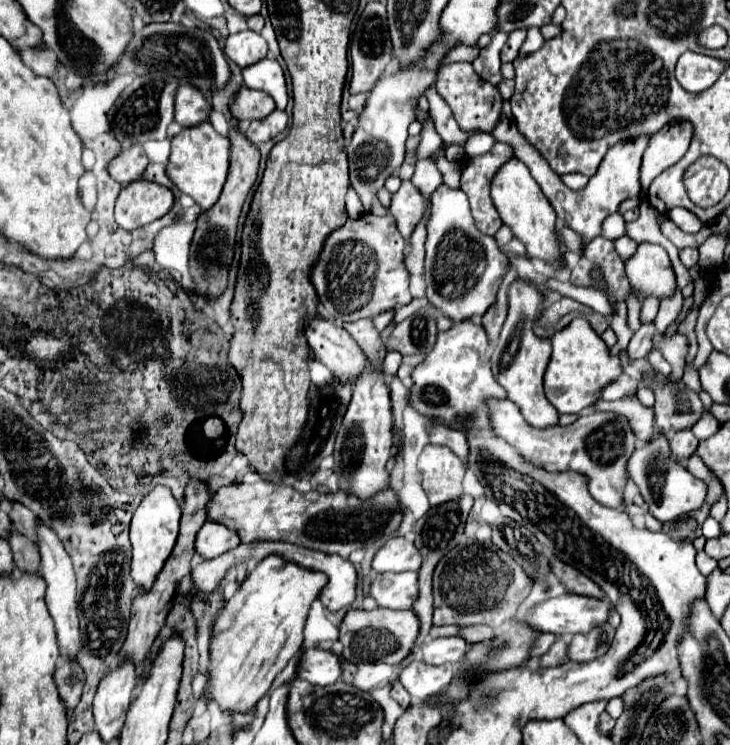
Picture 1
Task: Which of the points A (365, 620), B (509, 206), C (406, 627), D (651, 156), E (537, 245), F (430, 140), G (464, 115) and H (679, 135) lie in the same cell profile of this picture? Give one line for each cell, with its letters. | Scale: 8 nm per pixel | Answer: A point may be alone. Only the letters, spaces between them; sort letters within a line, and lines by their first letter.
A C
B E
D H
F
G

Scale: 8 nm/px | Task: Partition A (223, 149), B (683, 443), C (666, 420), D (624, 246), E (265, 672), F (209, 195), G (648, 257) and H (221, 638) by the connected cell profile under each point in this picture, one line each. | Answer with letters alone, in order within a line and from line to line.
A F
B
C
D
E H
G

